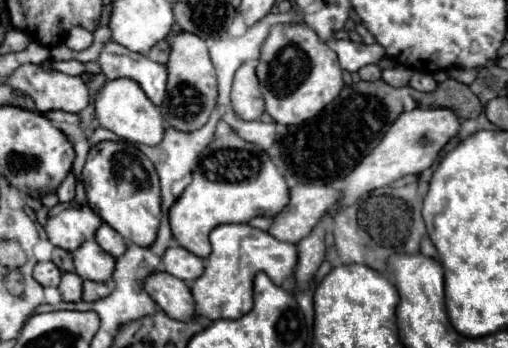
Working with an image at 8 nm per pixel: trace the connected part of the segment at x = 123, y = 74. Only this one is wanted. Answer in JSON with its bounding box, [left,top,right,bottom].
[99,42,167,104]

